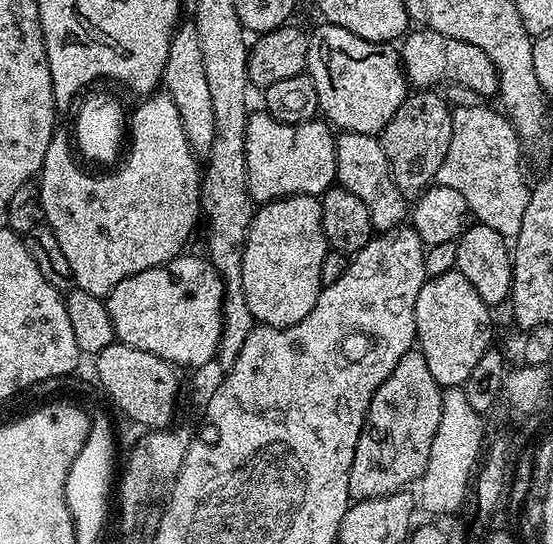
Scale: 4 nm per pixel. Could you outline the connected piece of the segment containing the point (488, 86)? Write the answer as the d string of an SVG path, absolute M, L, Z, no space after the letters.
M425 27L411 30L401 42L400 56L407 82L416 89L432 89L436 84L456 83L470 87L481 97L495 96L498 92L498 72L487 53L460 39L440 35Z

